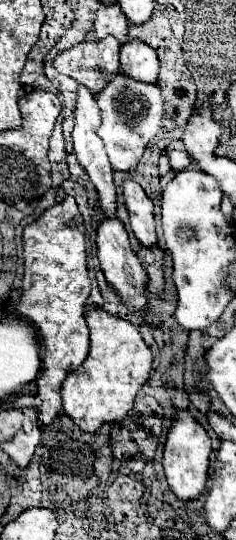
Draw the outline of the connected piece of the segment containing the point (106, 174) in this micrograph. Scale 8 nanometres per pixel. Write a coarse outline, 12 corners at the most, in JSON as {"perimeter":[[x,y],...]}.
{"perimeter":[[78,90],[74,154],[98,190],[102,212],[116,216],[116,184],[98,104]]}

